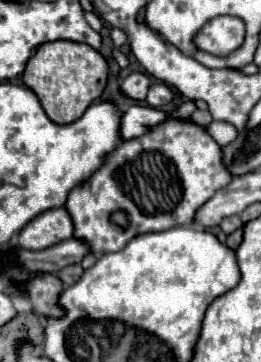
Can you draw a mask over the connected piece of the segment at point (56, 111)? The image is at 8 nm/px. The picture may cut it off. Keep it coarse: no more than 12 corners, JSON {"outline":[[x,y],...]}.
{"outline":[[73,41],[41,45],[23,83],[53,123],[101,97],[107,61]]}

